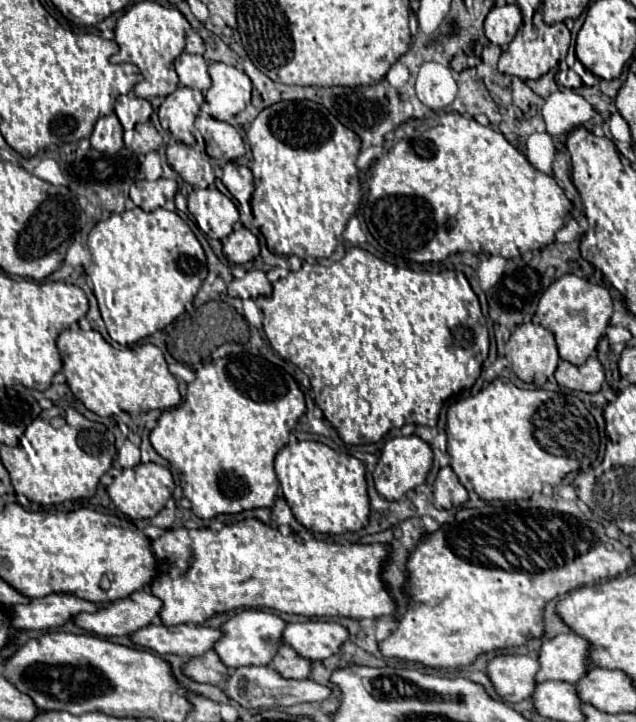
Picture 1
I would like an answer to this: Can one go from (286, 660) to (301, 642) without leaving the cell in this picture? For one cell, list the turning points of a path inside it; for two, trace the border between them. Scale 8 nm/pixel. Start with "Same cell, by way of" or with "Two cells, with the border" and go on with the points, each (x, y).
Two cells, with the border (285, 643), (287, 645), (290, 645), (291, 649), (295, 650), (295, 653), (301, 654), (303, 657), (309, 658), (312, 661)

